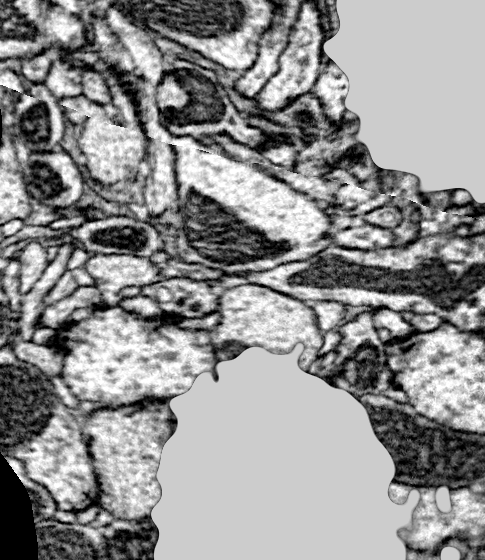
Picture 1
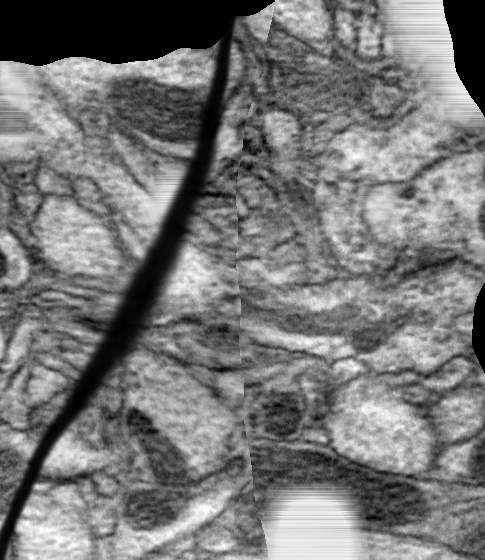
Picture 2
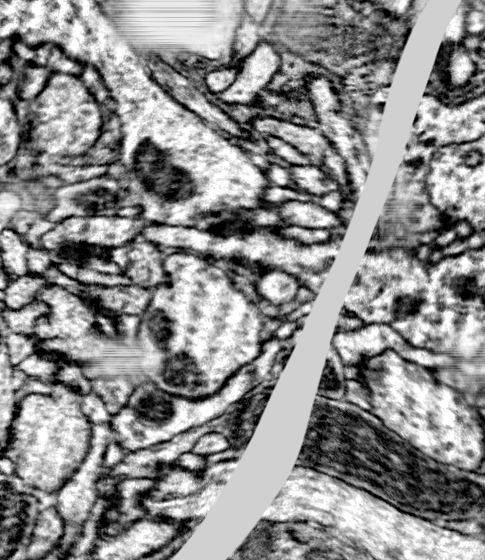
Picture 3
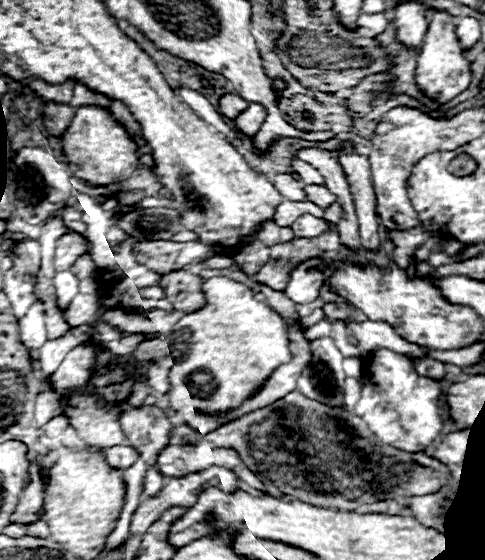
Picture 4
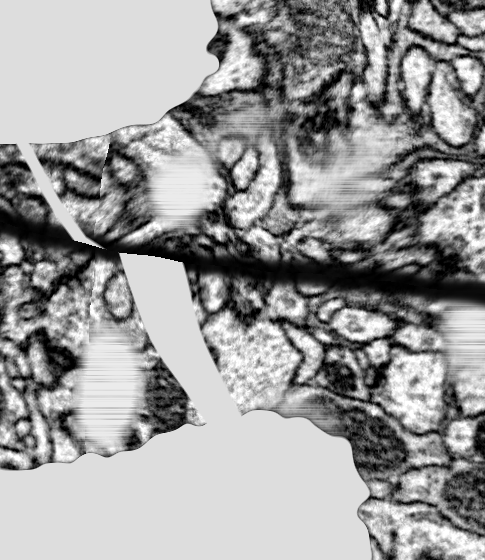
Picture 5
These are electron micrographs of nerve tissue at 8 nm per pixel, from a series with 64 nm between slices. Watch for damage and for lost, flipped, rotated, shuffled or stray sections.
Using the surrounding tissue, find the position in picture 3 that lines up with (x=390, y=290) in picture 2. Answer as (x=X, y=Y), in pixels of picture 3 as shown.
(x=437, y=255)

